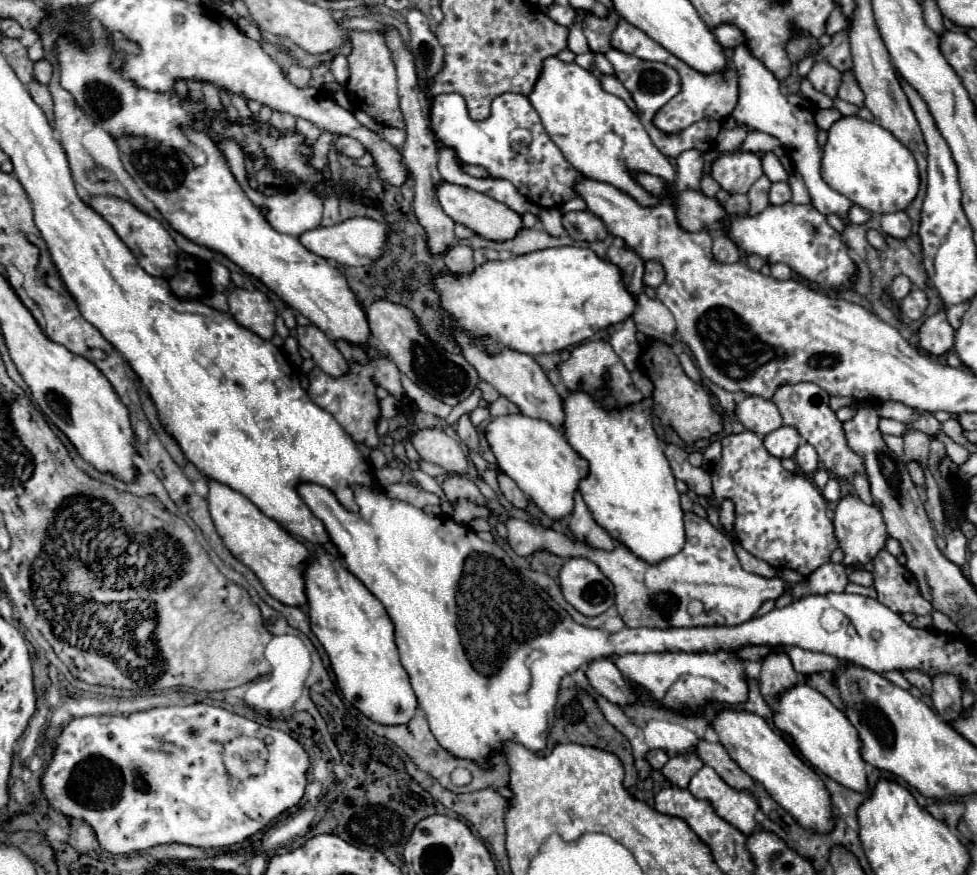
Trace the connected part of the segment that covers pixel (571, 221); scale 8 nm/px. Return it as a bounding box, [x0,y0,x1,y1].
[563,210,609,242]

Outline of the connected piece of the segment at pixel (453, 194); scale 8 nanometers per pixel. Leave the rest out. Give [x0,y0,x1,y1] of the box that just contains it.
[437,180,521,242]

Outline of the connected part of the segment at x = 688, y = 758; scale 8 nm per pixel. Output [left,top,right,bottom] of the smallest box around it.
[663,752,703,788]

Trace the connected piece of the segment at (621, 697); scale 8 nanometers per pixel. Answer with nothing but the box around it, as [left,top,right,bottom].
[587,658,635,704]

